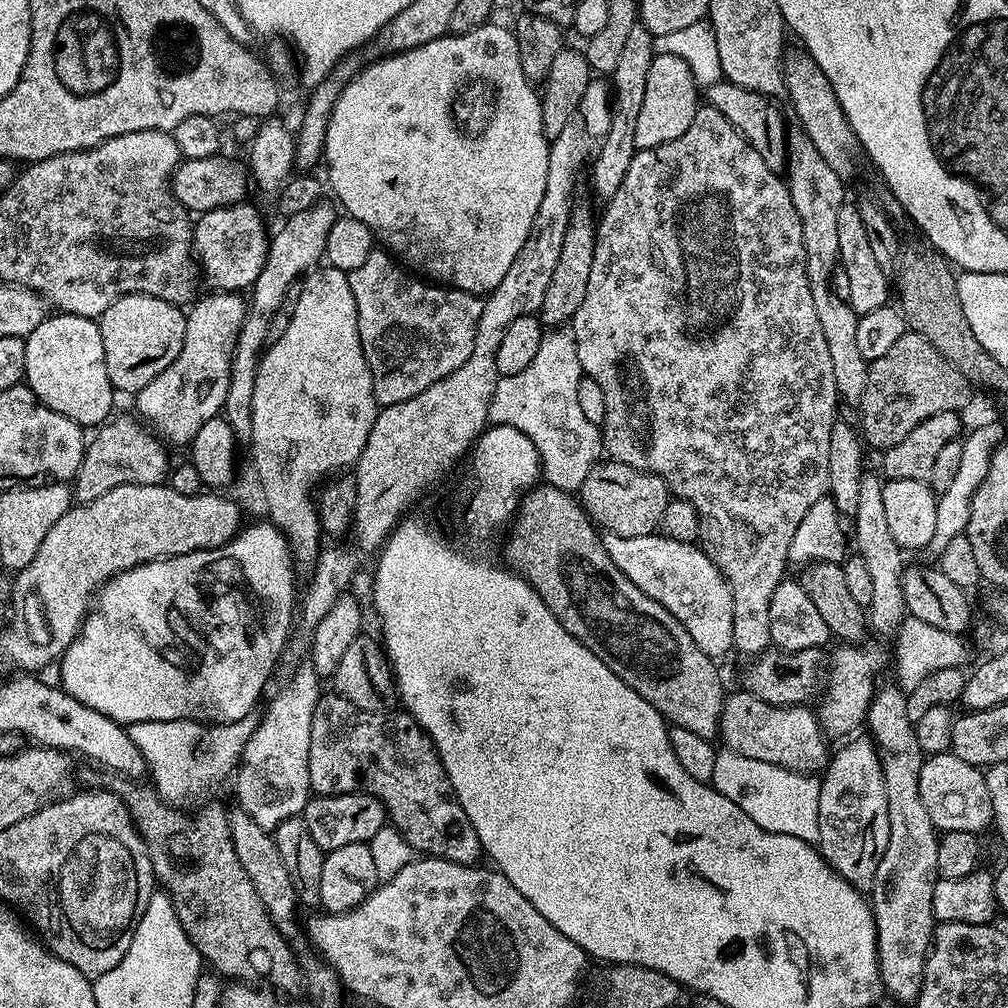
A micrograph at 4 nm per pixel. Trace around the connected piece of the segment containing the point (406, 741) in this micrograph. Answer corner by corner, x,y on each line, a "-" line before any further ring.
321,695
316,701
316,709
312,715
308,751
309,789
321,796
341,796
347,792
366,790
368,795
380,797
387,819
391,821
396,831
400,832
401,838
417,853
428,858
452,860
455,864
475,865
479,861
476,859
482,856
480,840
460,805
446,791
442,769
439,763
434,762
433,753
426,747
421,733
404,732
402,721
375,716
372,713
375,711
355,708
345,696
331,695

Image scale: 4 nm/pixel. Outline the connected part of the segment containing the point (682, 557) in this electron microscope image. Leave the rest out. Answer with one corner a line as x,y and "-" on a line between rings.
663,534
638,538
609,535
607,539
602,545
617,570
661,604
684,627
698,650
713,658
733,651
732,595
712,559
695,543
683,544

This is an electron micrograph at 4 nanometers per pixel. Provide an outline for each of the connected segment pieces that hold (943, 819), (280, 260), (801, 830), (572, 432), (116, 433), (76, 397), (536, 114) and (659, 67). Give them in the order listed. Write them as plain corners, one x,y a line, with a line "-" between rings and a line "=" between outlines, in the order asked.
950,750
929,755
918,778
918,794
933,828
941,833
970,832
980,834
993,823
992,796
988,793
985,773
970,762
962,762
=
321,202
310,206
310,210
304,210
302,214
287,217
283,221
284,225
277,230
276,236
274,232
268,246
268,257
262,266
262,274
258,274
256,283
250,289
252,300
250,296
244,325
240,328
239,339
241,341
264,339
267,341
269,339
268,327
272,324
272,315
279,310
280,303
283,302
284,295
288,292
288,287
292,283
295,285
305,273
315,269
321,263
326,238
330,234
330,226
334,226
334,222
338,218
337,205
332,204
=
720,750
716,753
710,783
758,826
799,840
819,841
820,780
815,775
791,772
789,768
774,766
770,762
758,762
731,750
=
553,327
540,337
534,362
513,376
500,376
488,407
493,425
505,424
530,438
540,455
543,479
553,488
579,493
586,474
602,456
602,432
578,406
578,382
582,379
578,350
571,327
=
118,416
109,419
97,431
101,432
93,440
91,437
87,441
84,457
74,477
76,504
94,502
94,498
102,498
102,494
129,482
158,484
169,475
170,463
167,454
160,452
161,441
156,438
144,440
145,425
139,419
136,421
128,416
=
67,314
45,318
24,341
24,374
27,387
47,408
76,424
100,426
113,415
114,389
106,374
102,334
95,319
=
484,22
480,27
473,28
471,32
460,35
445,34
437,40
420,44
416,48
398,52
394,56
376,58
373,61
369,68
361,67
345,84
339,98
334,102
326,126
322,160
325,165
328,163
328,180
332,183
332,192
337,196
335,199
339,207
347,215
358,218
358,222
365,224
371,230
373,237
379,243
381,240
385,244
381,245
397,261
407,265
413,273
462,292
473,294
493,292
498,282
506,278
506,270
510,270
514,258
518,258
518,254
524,251
524,243
532,229
534,214
538,214
538,202
542,202
542,194
546,190
546,166
550,141
545,136
542,126
540,96
537,89
535,92
532,89
535,87
524,77
520,65
515,35
509,29
507,32
496,24
=
662,53
653,55
650,70
646,74
645,94
638,113
637,125
634,127
634,144
637,149
657,148
690,130
690,122
694,122
698,101
696,101
698,85
692,76
691,68
682,58
672,54

